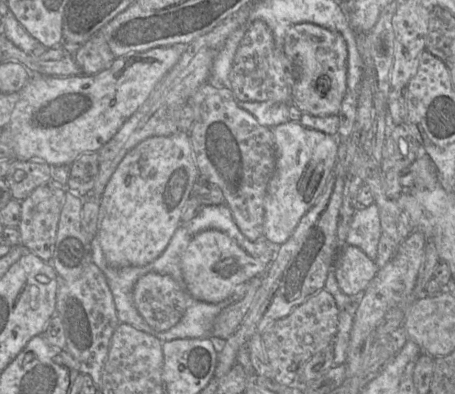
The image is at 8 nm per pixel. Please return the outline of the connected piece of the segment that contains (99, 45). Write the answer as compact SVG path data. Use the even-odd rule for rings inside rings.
M95 34L86 43L77 47L73 56L83 75L98 74L115 60L106 41Z

